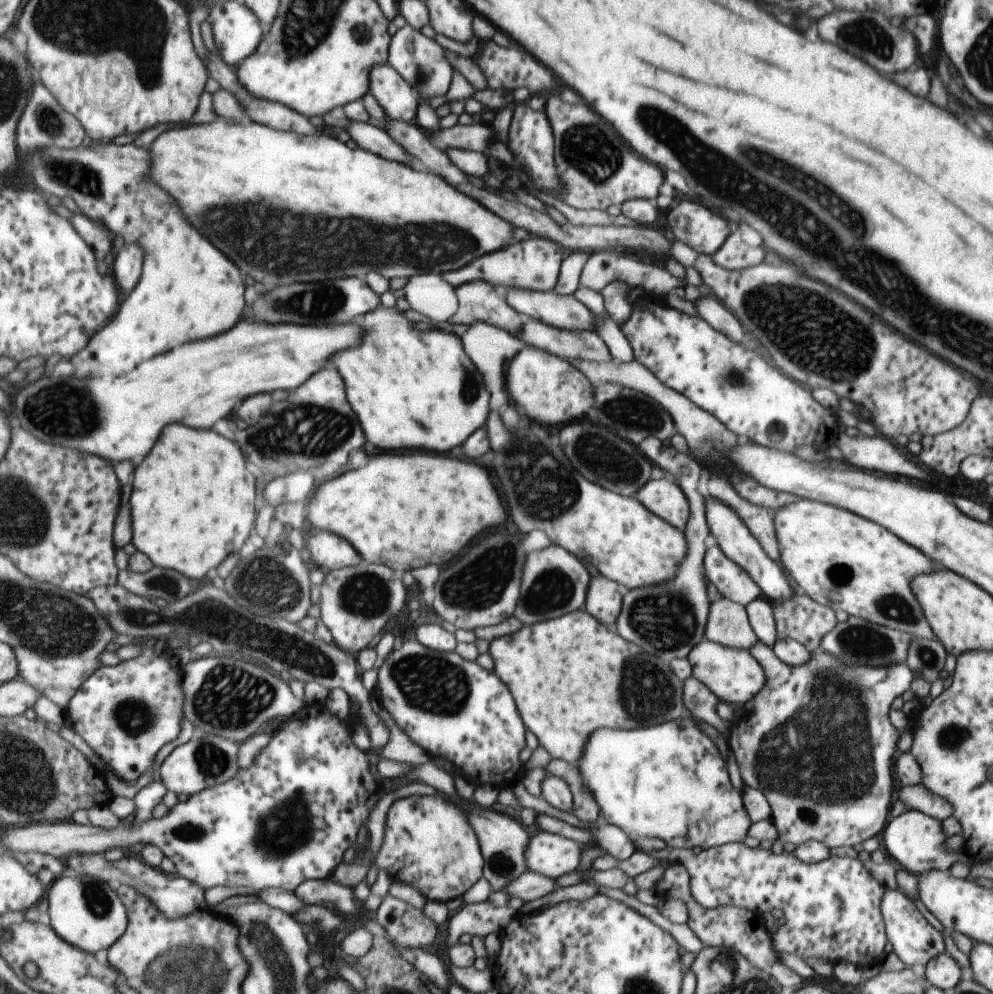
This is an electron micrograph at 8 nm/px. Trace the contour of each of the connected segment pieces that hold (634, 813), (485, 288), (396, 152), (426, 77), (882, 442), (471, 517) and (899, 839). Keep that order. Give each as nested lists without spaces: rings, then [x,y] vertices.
[[[689,716],[687,719],[677,719],[673,720],[673,722],[659,724],[659,726],[651,726],[649,730],[647,728],[637,728],[637,730],[619,730],[617,732],[617,730],[603,728],[603,730],[595,730],[595,734],[591,734],[591,738],[587,738],[586,749],[583,750],[583,756],[577,762],[577,770],[579,770],[583,786],[587,786],[586,792],[591,794],[591,798],[597,804],[600,820],[617,826],[631,842],[637,840],[637,838],[659,838],[665,843],[665,848],[677,850],[692,849],[695,846],[701,848],[701,850],[710,849],[719,846],[719,844],[741,842],[743,840],[743,836],[745,836],[751,822],[743,808],[740,792],[733,790],[733,786],[729,784],[725,764],[723,764],[721,756],[717,754],[713,742],[701,730],[697,730],[695,721]]]
[[[467,282],[467,286],[459,286],[457,300],[459,300],[459,308],[455,316],[449,318],[451,324],[467,326],[471,322],[483,320],[511,334],[517,334],[521,322],[529,320],[525,316],[515,314],[487,282]]]
[[[349,120],[349,124],[345,130],[349,132],[351,140],[357,142],[355,146],[365,148],[365,150],[371,151],[371,154],[380,155],[384,159],[401,162],[405,166],[409,164],[409,158],[403,152],[403,148],[396,142],[393,142],[389,138],[389,135],[385,134],[384,130],[373,126],[370,122],[365,123]]]
[[[406,24],[402,28],[394,29],[391,35],[387,63],[401,75],[407,84],[410,84],[409,88],[413,96],[417,98],[443,96],[451,82],[452,72],[443,50],[433,39],[425,38],[418,30]]]
[[[841,432],[835,436],[832,444],[841,451],[843,463],[858,466],[860,469],[879,470],[883,474],[929,480],[929,474],[925,470],[905,460],[901,452],[897,452],[895,443],[879,434],[870,437],[859,433],[847,436],[845,432]]]
[[[383,452],[371,456],[363,468],[319,484],[308,505],[308,525],[347,538],[362,556],[362,561],[403,572],[423,564],[443,566],[469,542],[471,536],[483,528],[501,524],[503,520],[505,512],[499,504],[497,492],[481,466],[429,452],[419,452],[419,456],[417,452]]]
[[[906,810],[903,814],[895,816],[891,822],[887,822],[883,830],[883,848],[889,854],[890,860],[901,869],[916,876],[931,872],[931,870],[947,869],[955,859],[962,859],[969,863],[965,854],[949,857],[943,852],[943,840],[945,834],[941,834],[939,820],[923,814],[919,810]]]

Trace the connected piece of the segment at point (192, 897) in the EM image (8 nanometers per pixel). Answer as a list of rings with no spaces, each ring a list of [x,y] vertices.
[[[81,854],[81,856],[70,856],[64,861],[66,866],[72,867],[79,875],[86,874],[93,878],[99,878],[105,882],[117,880],[121,885],[131,886],[135,888],[137,892],[141,892],[144,898],[151,898],[159,912],[167,915],[167,918],[171,920],[177,920],[177,918],[183,918],[195,910],[201,910],[207,906],[205,902],[205,892],[199,884],[191,882],[188,878],[179,876],[178,878],[169,878],[169,876],[163,876],[161,869],[148,865],[143,858],[137,858],[137,856],[123,856],[123,858],[117,861],[105,860],[103,854]]]

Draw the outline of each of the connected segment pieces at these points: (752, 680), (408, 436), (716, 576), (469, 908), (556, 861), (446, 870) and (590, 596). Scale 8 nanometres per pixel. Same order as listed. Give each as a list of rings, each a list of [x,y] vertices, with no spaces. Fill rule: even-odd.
[[[703,639],[687,653],[686,658],[691,666],[692,675],[719,701],[732,704],[736,708],[757,696],[766,686],[766,674],[762,666],[748,650],[723,648],[719,643]]]
[[[394,307],[377,308],[359,322],[363,342],[355,350],[339,354],[329,366],[347,378],[347,398],[351,398],[355,414],[363,418],[367,442],[379,450],[419,448],[443,452],[459,446],[485,424],[489,412],[489,392],[483,388],[483,378],[473,362],[465,356],[459,336],[443,330],[423,330]]]
[[[717,545],[705,550],[702,572],[723,598],[737,604],[747,605],[759,596],[760,587],[742,567],[731,562]]]
[[[481,901],[478,903],[469,903],[462,905],[455,911],[455,914],[447,920],[447,947],[457,944],[457,938],[463,934],[484,938],[489,933],[499,934],[504,926],[509,924],[510,919],[515,913],[507,905],[495,907],[489,904],[489,901]]]
[[[538,830],[531,832],[526,860],[528,870],[551,879],[573,873],[582,862],[579,843]]]
[[[411,794],[394,800],[385,817],[385,836],[377,858],[377,866],[387,870],[393,880],[419,890],[426,901],[444,902],[461,897],[479,878],[483,858],[477,838],[461,810],[438,795]]]
[[[603,575],[595,577],[590,576],[589,584],[587,584],[587,590],[585,590],[585,610],[589,612],[593,618],[599,618],[599,622],[611,626],[613,630],[613,622],[617,618],[617,614],[620,612],[622,604],[622,596],[617,592],[617,583],[605,578]]]

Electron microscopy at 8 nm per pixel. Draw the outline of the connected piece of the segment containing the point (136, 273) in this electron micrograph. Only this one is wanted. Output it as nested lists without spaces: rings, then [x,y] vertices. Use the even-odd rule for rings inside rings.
[[[137,242],[130,245],[118,245],[116,252],[115,258],[119,256],[119,270],[117,270],[117,262],[115,262],[115,276],[117,276],[121,290],[125,294],[129,294],[139,284],[145,254],[143,254],[143,248],[139,248]]]

